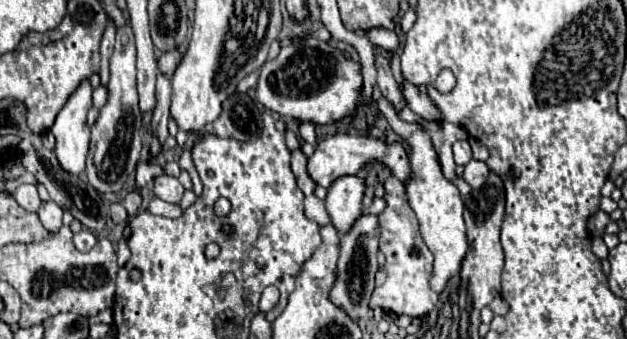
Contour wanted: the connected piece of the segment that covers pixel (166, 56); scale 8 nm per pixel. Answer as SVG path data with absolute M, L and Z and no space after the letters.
M174 48L174 50L170 50L170 52L164 52L164 54L158 58L158 70L170 78L170 76L174 74L180 58L182 58L182 54L180 54L178 48Z

